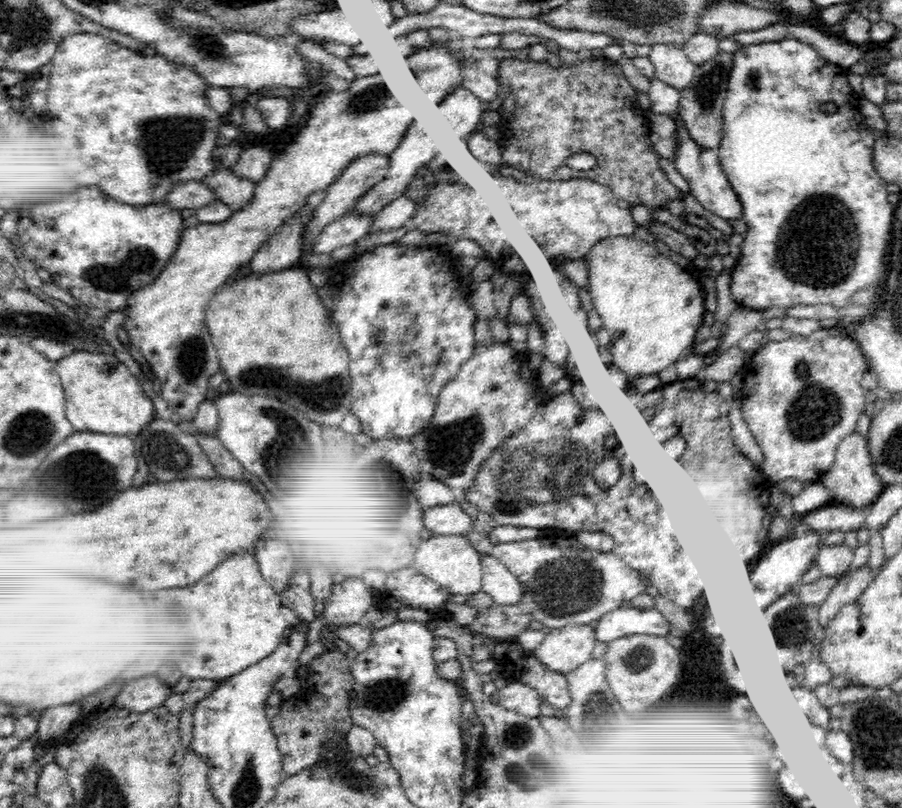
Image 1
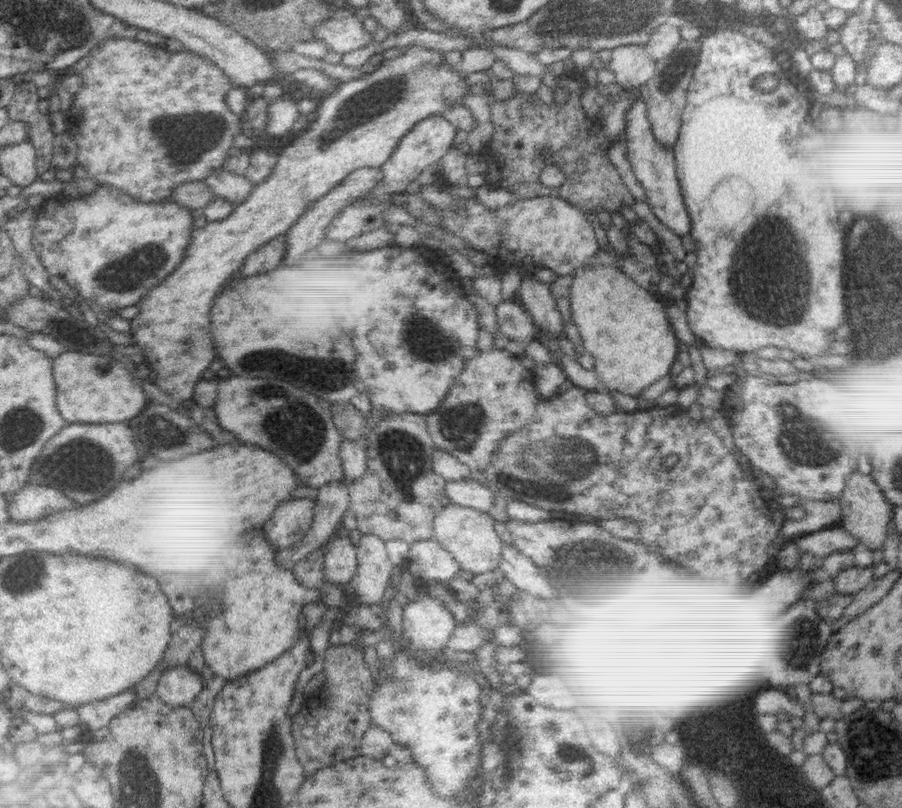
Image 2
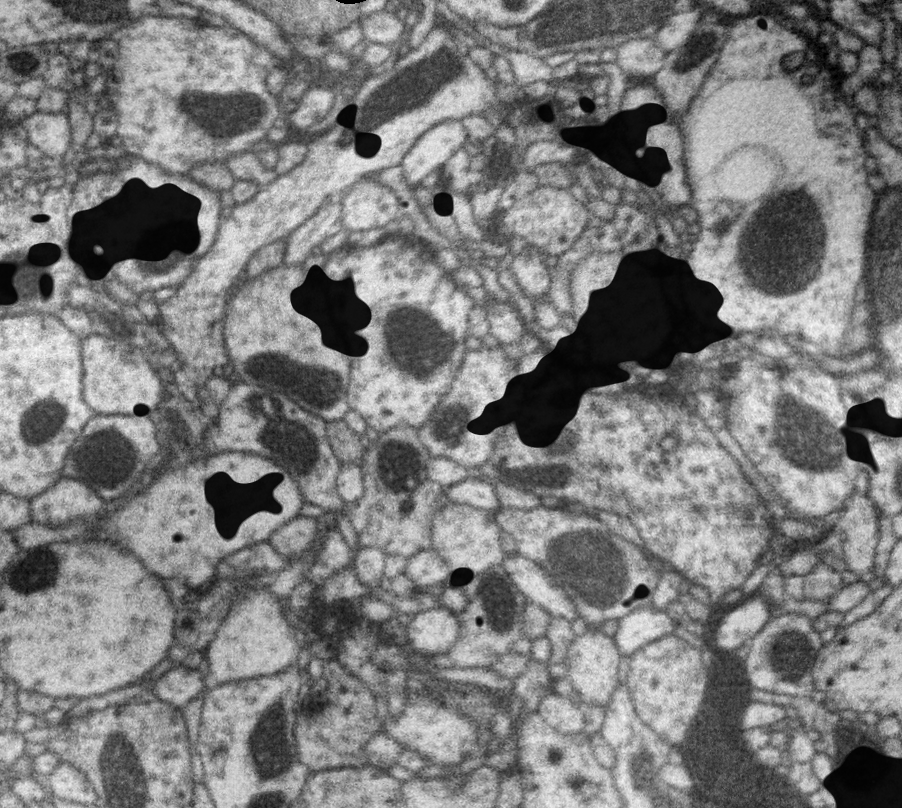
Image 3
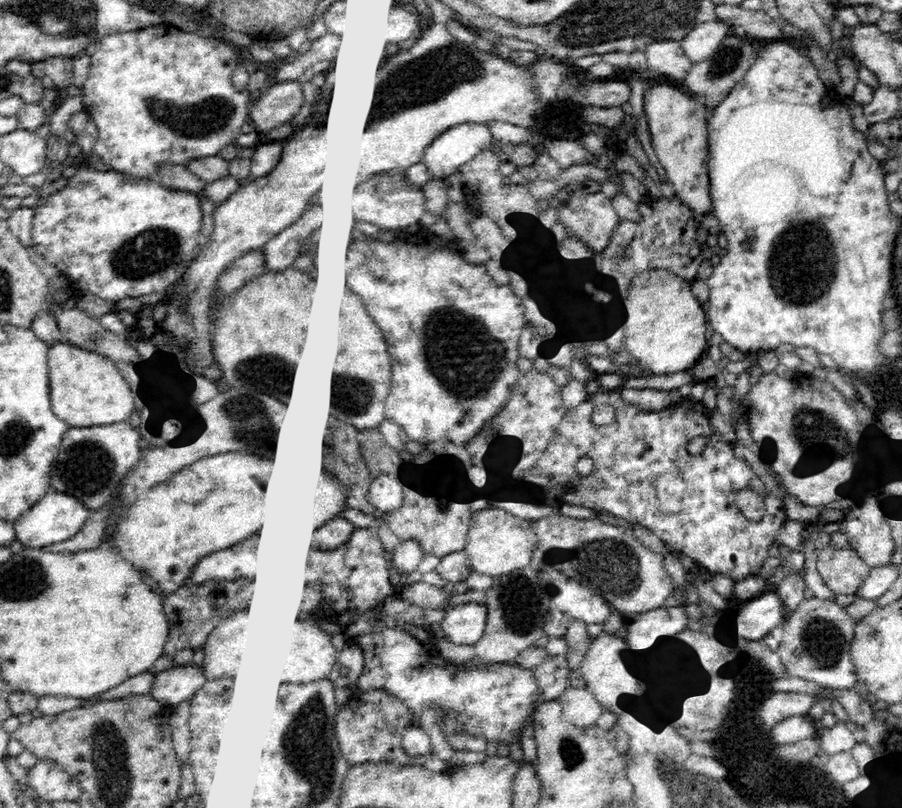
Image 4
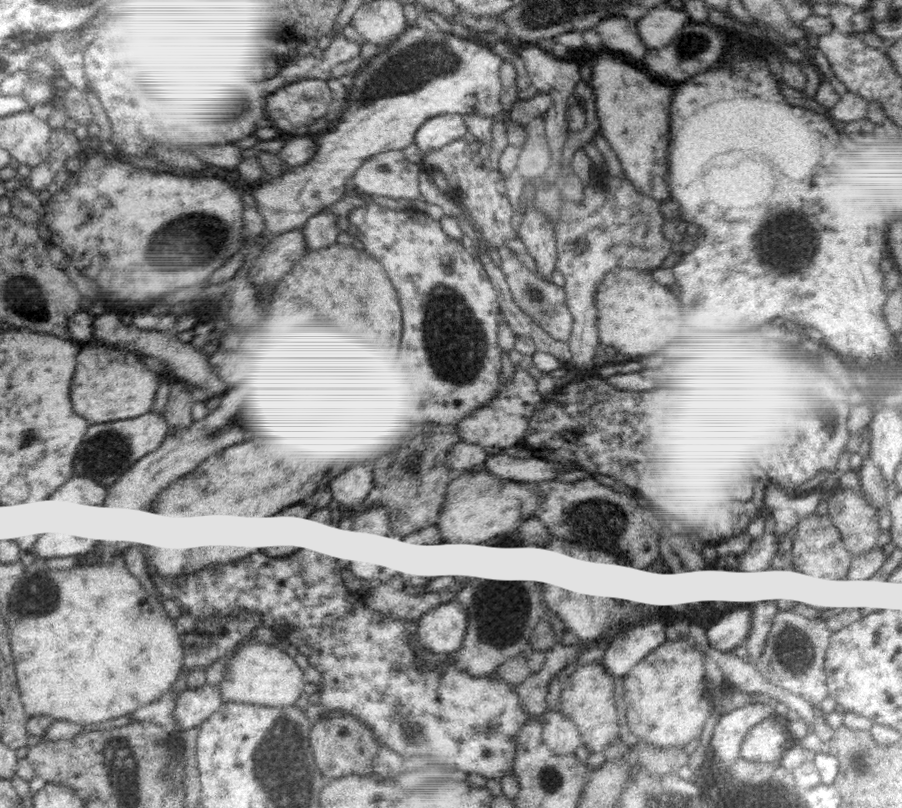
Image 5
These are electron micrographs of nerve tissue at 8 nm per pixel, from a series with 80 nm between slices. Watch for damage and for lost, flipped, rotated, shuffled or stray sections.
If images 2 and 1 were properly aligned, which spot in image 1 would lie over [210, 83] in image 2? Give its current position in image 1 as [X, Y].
[192, 79]

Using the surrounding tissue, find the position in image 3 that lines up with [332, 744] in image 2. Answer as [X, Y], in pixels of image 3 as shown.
[332, 749]

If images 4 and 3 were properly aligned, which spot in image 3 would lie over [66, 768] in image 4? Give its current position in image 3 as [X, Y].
[79, 769]

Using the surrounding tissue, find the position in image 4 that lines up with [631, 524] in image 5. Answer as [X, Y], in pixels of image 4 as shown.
[637, 563]

